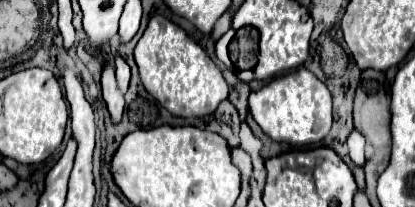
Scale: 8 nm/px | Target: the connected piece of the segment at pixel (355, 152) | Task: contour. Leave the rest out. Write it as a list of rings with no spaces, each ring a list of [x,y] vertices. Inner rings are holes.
[[[353,130],[353,132],[349,134],[347,144],[349,144],[349,156],[351,156],[351,160],[353,160],[357,166],[363,166],[363,164],[365,164],[365,156],[363,156],[365,138],[363,138],[357,130]]]

